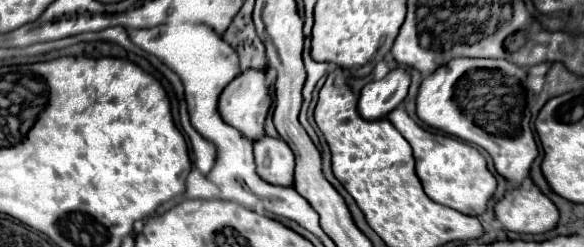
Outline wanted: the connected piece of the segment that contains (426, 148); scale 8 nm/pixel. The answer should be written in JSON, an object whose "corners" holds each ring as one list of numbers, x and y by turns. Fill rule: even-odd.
{"corners":[[397,107,397,111,391,111,387,115,387,119,401,131,401,135,409,141,411,149,413,149,413,157,415,157,415,171,417,177,421,179,421,185,425,189,425,193,441,203,447,205,451,209,457,209,459,213,465,215,481,215,487,207,487,201,491,199,497,181,495,177,489,173,485,157,471,147,465,141,453,139,449,135,441,135,441,133,431,133,427,129,421,129,407,113,403,107]]}

